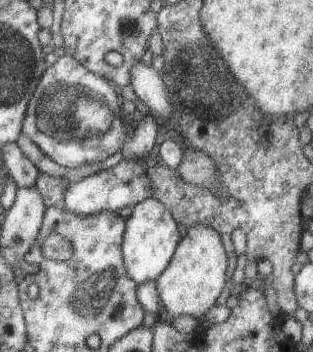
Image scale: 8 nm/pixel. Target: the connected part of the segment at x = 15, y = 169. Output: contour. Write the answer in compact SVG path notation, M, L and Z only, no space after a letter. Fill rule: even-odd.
M5 144L3 146L3 157L6 166L10 169L11 176L15 178L20 187L37 186L41 170L20 144Z

